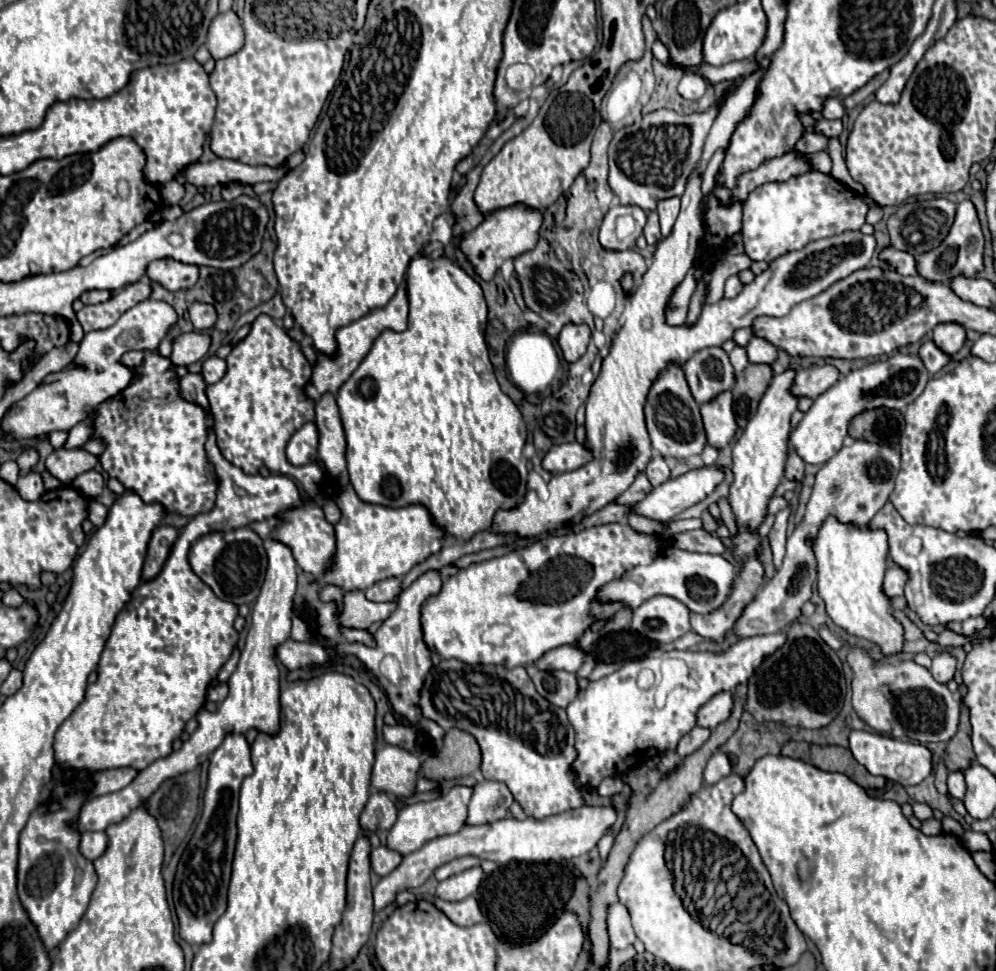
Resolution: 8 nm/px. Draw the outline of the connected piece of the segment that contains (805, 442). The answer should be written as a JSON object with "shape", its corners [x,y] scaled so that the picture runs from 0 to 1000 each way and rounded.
{"shape":[[[900,364],[888,372],[869,374],[867,378],[843,388],[839,396],[835,396],[831,403],[827,403],[817,411],[815,419],[807,425],[807,432],[793,444],[791,452],[793,460],[809,477],[819,477],[819,479],[829,477],[845,460],[845,454],[851,446],[851,436],[857,427],[865,425],[867,419],[869,421],[892,419],[908,423],[912,415],[916,415],[920,409],[926,407],[932,390],[934,384],[922,366]]]}

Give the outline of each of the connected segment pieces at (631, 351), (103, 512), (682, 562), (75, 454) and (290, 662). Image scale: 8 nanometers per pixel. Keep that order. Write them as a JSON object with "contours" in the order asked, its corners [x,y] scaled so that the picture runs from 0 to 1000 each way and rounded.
{"contours":[[[[697,176],[691,182],[689,188],[689,197],[683,203],[683,219],[681,226],[675,234],[675,240],[667,246],[663,246],[659,250],[659,258],[657,258],[657,267],[651,275],[651,279],[645,283],[645,289],[641,291],[641,296],[635,302],[635,308],[631,312],[631,318],[627,322],[627,333],[620,339],[610,366],[604,372],[602,384],[592,401],[590,413],[588,413],[588,454],[586,460],[594,467],[594,473],[570,487],[558,487],[554,489],[554,493],[550,495],[550,506],[552,506],[552,514],[544,516],[538,514],[536,506],[530,506],[524,514],[522,520],[518,520],[516,524],[502,524],[496,530],[496,539],[494,539],[494,549],[502,549],[502,551],[520,551],[522,555],[536,555],[542,553],[546,549],[554,549],[560,547],[568,541],[580,541],[586,532],[602,526],[604,522],[608,522],[610,518],[614,518],[616,514],[620,514],[641,491],[641,487],[649,485],[649,479],[653,477],[653,450],[649,444],[649,436],[647,436],[647,415],[649,415],[649,407],[655,399],[655,394],[661,390],[661,386],[673,378],[673,376],[687,376],[699,361],[707,359],[707,357],[723,357],[729,349],[735,347],[735,343],[743,337],[753,337],[757,333],[759,326],[763,324],[773,324],[773,326],[785,326],[789,324],[797,314],[815,308],[819,304],[823,304],[825,300],[829,300],[835,291],[851,285],[853,281],[867,277],[871,273],[871,269],[876,267],[878,258],[880,258],[880,248],[876,242],[865,242],[863,238],[849,238],[845,242],[839,244],[831,244],[831,246],[823,246],[823,248],[815,248],[811,250],[807,256],[801,258],[793,258],[777,269],[773,269],[771,277],[765,279],[763,283],[757,285],[755,291],[747,294],[747,298],[743,300],[741,306],[737,308],[723,308],[721,312],[717,312],[717,316],[707,316],[705,318],[705,333],[697,333],[697,335],[671,335],[669,333],[669,312],[671,306],[675,304],[677,296],[687,289],[691,277],[699,271],[705,250],[707,250],[707,234],[703,230],[701,223],[701,209],[705,205],[705,180],[701,176]]],[[[90,516],[90,537],[96,541],[96,543],[102,543],[106,539],[106,532],[108,532],[108,522],[104,522],[102,518],[98,516]]],[[[679,563],[669,565],[665,572],[659,574],[657,580],[649,584],[639,584],[637,588],[629,590],[622,598],[614,598],[602,607],[602,619],[624,619],[627,623],[639,627],[643,621],[657,613],[673,613],[685,619],[697,631],[715,631],[729,621],[735,613],[739,596],[739,586],[731,580],[725,572],[713,570],[691,570]]],[[[56,462],[48,469],[46,483],[60,497],[68,499],[78,489],[94,483],[96,477],[98,477],[98,471],[94,471],[92,467],[86,467],[82,462]]],[[[287,658],[285,662],[281,662],[277,666],[275,677],[283,685],[287,685],[289,689],[299,689],[299,687],[305,687],[309,683],[323,685],[331,677],[331,670],[327,670],[323,664],[317,664],[317,662]]]]}

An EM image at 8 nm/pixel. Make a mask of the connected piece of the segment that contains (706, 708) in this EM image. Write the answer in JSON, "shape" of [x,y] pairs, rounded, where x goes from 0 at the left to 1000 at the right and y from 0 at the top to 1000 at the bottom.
{"shape":[[[725,712],[721,716],[717,716],[709,726],[705,726],[699,734],[699,747],[701,749],[709,749],[715,751],[721,745],[725,745],[727,740],[731,740],[735,732],[735,716]]]}

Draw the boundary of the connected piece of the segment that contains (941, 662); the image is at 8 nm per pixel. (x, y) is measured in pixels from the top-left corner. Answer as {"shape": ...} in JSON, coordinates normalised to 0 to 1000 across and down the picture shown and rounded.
{"shape":[[[944,670],[936,677],[936,697],[944,703],[952,703],[956,697],[958,697],[958,691],[960,691],[960,677],[954,675],[952,670]]]}

